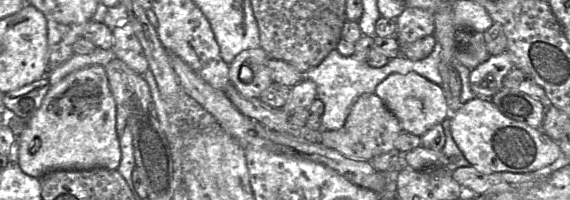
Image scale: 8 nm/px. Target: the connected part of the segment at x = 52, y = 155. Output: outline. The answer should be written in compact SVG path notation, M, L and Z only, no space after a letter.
M104 66L76 70L50 87L40 108L19 138L19 165L29 176L41 178L58 170L115 170L121 161L116 133L117 104Z

